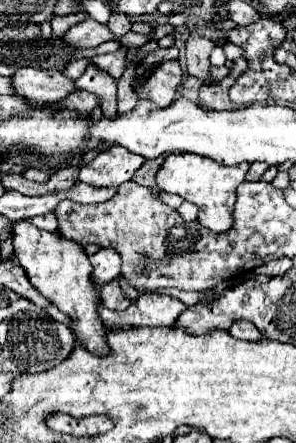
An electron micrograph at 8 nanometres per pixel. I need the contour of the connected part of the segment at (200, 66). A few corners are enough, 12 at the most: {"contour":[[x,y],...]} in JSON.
{"contour":[[191,34],[185,40],[187,74],[209,80],[213,42]]}

